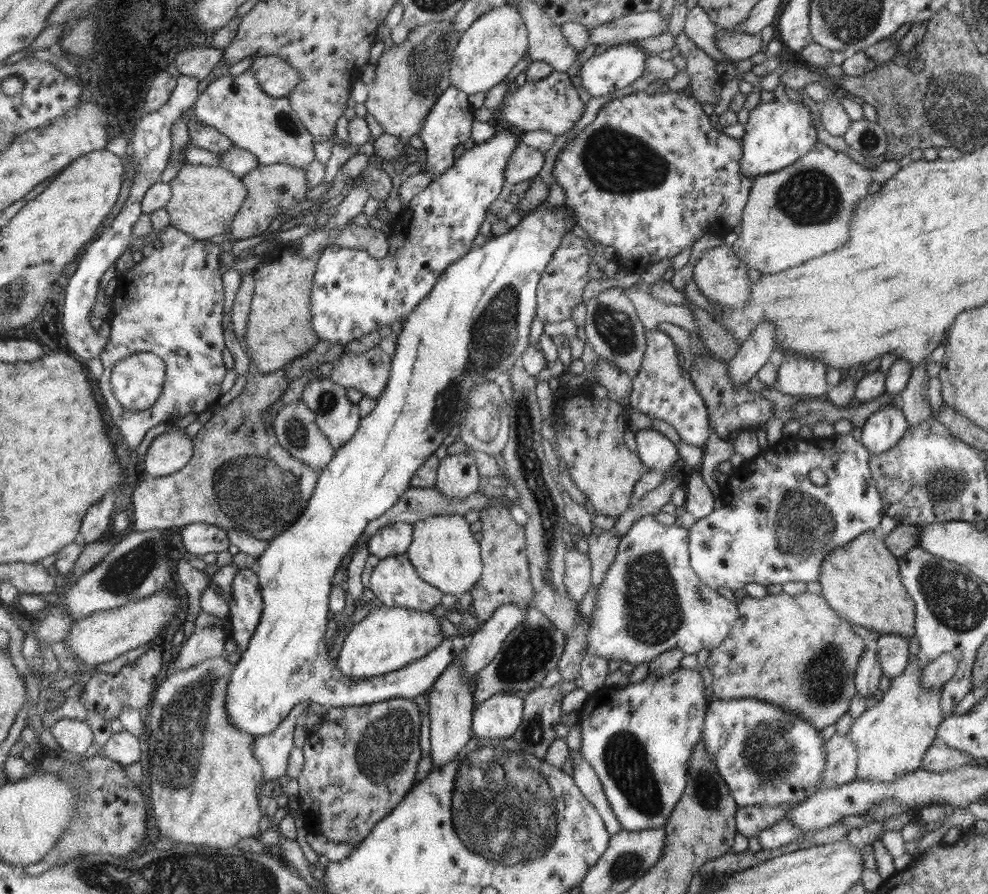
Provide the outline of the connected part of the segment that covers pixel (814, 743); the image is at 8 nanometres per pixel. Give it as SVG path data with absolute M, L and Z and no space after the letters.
M716 696L711 697L701 739L705 742L707 753L713 758L720 776L729 786L738 808L755 804L792 804L793 808L817 790L821 774L827 765L825 740L813 723L758 699L722 700Z

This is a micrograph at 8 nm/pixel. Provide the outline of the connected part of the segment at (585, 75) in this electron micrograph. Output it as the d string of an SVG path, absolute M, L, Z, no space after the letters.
M634 43L611 46L603 54L593 55L584 62L578 75L578 86L587 91L591 98L608 96L616 90L622 90L646 74L647 55L642 48Z

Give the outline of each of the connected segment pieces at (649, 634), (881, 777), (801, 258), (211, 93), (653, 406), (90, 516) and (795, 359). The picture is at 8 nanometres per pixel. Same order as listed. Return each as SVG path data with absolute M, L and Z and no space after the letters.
M644 515L631 524L630 530L626 532L624 536L619 538L618 544L614 562L610 565L610 569L608 569L604 581L602 581L597 588L594 612L588 619L589 639L583 658L589 654L595 654L607 658L609 661L620 660L621 662L630 662L630 664L637 666L643 662L649 663L661 652L673 648L679 648L685 655L697 654L702 648L708 648L708 650L711 651L724 640L725 636L728 636L729 630L732 628L732 623L736 622L736 619L738 618L737 604L726 599L726 597L722 596L720 593L713 591L708 585L705 585L704 582L696 576L694 570L692 570L689 555L689 529L670 528L669 526L664 526L664 524L658 522L655 515Z
M924 658L910 659L904 672L896 678L891 678L888 690L881 696L880 702L874 701L872 708L866 709L862 716L855 719L849 735L857 748L857 778L861 781L894 782L906 773L910 774L922 766L926 750L937 737L938 725L943 720L940 708L941 689L927 689L921 683Z
M816 141L815 147L799 158L794 164L782 170L758 175L753 179L750 194L743 210L742 232L731 245L734 254L747 266L761 274L774 274L800 266L820 254L828 254L850 240L850 222L854 209L868 195L870 183L877 180L881 184L900 170L894 158L883 162L871 171L856 163L847 153L830 149L826 144Z
M247 69L238 76L220 76L214 80L197 96L195 118L219 130L234 145L251 152L260 165L286 163L305 170L315 159L313 136L291 109L289 98L271 97L262 92L252 73Z
M658 328L648 329L645 339L647 345L640 370L632 377L633 387L628 398L629 405L643 411L651 419L670 424L684 443L704 447L710 435L710 420L705 400L698 394L688 370L686 372L680 367L673 340Z
M110 493L90 506L90 510L86 511L81 522L79 541L87 544L104 538L105 532L109 530L110 520L112 520L115 500L116 496Z
M784 350L781 365L777 369L776 389L793 397L822 396L830 391L825 367L821 360Z

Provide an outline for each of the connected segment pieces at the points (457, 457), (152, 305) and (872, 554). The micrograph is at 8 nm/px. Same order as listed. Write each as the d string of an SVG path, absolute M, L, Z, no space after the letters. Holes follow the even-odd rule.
M467 453L446 455L439 460L434 489L452 500L466 500L480 486L475 461Z
M171 225L154 236L159 238L159 246L155 246L153 243L155 240L145 242L140 248L144 254L143 259L118 277L118 286L111 296L109 305L108 322L111 325L109 340L98 356L103 364L103 373L98 378L98 383L105 398L106 408L114 424L120 428L120 434L124 436L126 444L134 451L150 428L162 422L177 422L186 414L195 413L197 416L200 412L215 406L222 396L220 384L227 371L222 361L225 344L223 329L220 328L224 306L221 276L224 269L220 262L222 251L219 244L195 239ZM134 353L154 353L166 365L165 381L160 396L149 409L141 411L126 410L115 397L110 382L112 368L116 362Z
M866 531L853 538L847 545L839 546L828 553L820 566L818 578L821 595L844 620L850 624L864 626L881 634L897 634L906 640L915 635L915 604L900 581L897 558L888 550L883 539L878 539L872 531Z

